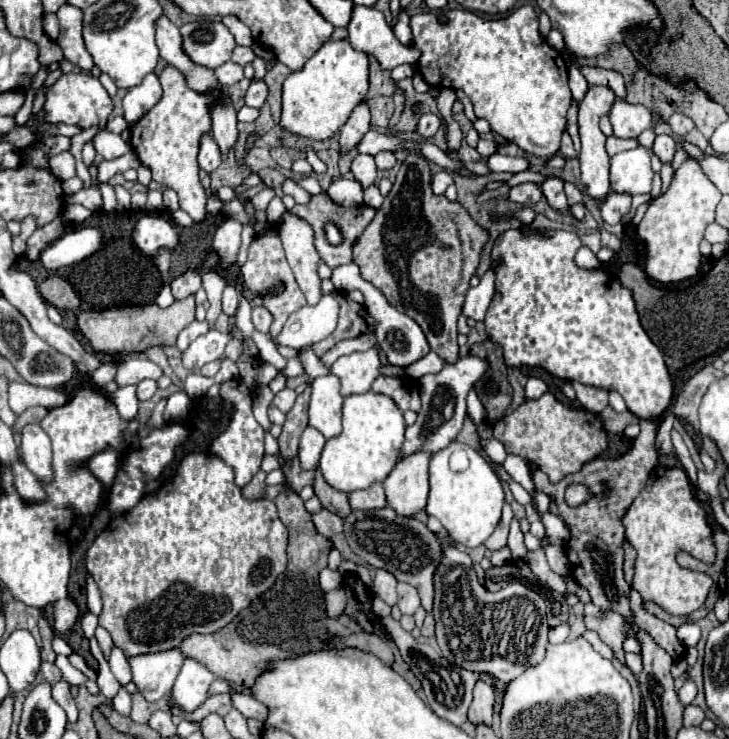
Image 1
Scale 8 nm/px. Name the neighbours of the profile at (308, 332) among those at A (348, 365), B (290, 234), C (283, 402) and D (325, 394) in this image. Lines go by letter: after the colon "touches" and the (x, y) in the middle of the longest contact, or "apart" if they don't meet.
A: apart
B: touches (315, 303)
C: apart
D: apart

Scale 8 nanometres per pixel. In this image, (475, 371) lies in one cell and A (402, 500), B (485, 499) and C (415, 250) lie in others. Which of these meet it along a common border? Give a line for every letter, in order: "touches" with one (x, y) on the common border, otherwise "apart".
A: touches (414, 453)
B: touches (443, 448)
C: touches (453, 362)

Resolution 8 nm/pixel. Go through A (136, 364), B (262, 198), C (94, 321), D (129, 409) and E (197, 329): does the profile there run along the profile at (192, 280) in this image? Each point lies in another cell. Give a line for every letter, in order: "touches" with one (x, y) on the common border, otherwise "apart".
A: apart
B: apart
C: touches (184, 298)
D: apart
E: apart

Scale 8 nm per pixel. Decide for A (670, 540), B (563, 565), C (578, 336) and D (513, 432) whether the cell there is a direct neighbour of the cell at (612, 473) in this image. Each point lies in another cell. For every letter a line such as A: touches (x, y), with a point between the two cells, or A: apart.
A: touches (632, 501)
B: touches (568, 560)
C: touches (648, 419)
D: touches (566, 475)

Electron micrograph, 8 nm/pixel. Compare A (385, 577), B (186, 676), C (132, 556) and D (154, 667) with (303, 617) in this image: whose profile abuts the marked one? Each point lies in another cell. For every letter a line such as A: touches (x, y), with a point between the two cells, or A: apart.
A: apart
B: touches (202, 664)
C: touches (261, 594)
D: touches (180, 652)

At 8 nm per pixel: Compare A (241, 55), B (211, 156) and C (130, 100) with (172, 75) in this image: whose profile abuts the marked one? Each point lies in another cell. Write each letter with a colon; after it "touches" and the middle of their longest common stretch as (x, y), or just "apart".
A: apart
B: touches (198, 151)
C: touches (154, 105)

